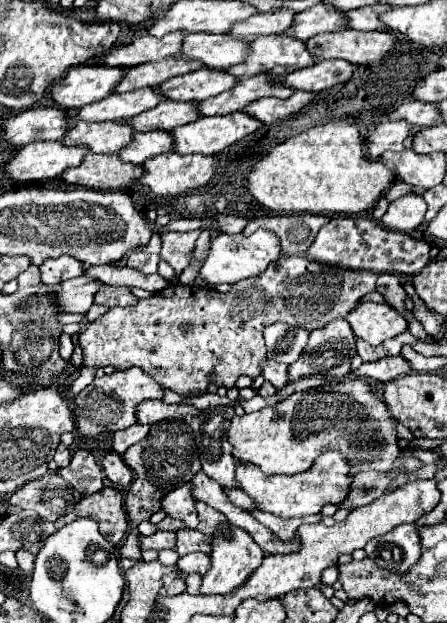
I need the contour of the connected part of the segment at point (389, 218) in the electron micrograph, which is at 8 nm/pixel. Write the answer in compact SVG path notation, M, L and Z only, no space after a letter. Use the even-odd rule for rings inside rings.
M406 194L390 202L386 214L382 216L382 222L386 224L386 228L396 232L412 232L424 222L424 212L426 202L422 200L422 196Z

